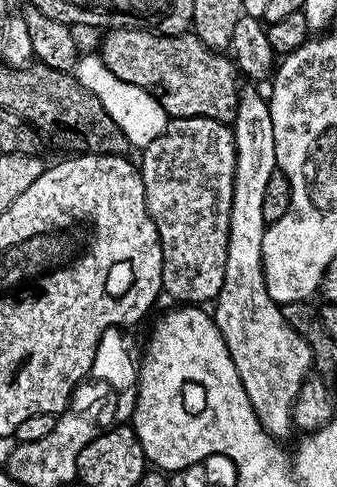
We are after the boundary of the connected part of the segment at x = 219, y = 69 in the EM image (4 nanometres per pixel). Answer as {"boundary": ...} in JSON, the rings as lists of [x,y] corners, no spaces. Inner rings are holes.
{"boundary":[[[117,27],[106,32],[101,58],[104,65],[126,83],[145,89],[177,119],[205,117],[218,123],[234,124],[239,114],[240,72],[226,54],[212,51],[193,33],[157,35],[135,27]]]}

